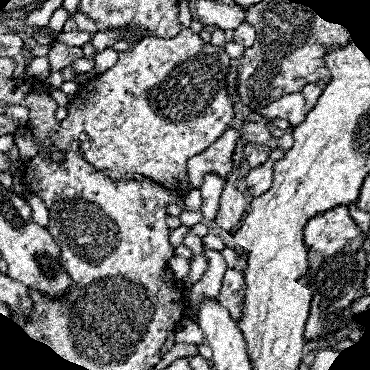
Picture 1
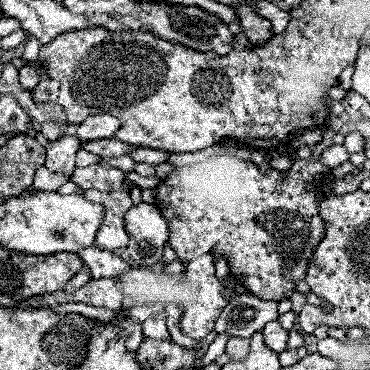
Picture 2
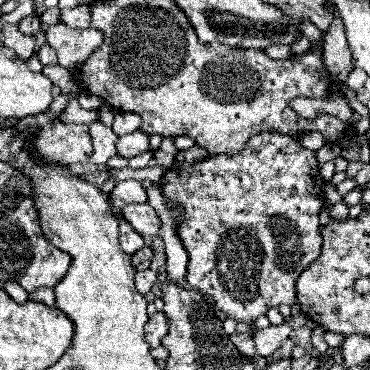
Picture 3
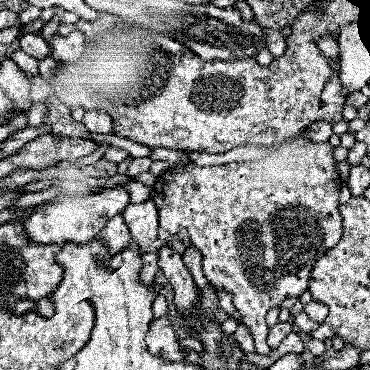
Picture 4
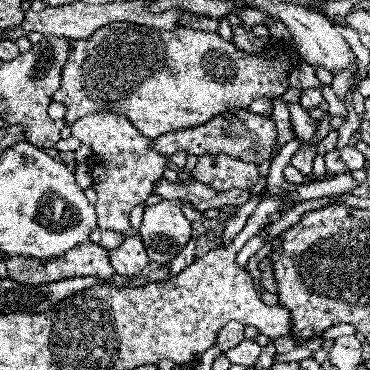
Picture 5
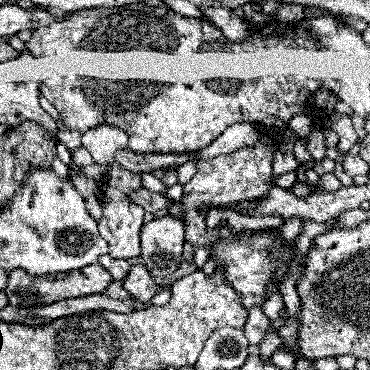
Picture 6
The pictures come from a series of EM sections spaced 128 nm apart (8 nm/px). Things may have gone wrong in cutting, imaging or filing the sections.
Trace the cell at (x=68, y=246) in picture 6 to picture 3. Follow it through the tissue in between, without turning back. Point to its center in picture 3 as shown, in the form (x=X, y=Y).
(x=127, y=192)

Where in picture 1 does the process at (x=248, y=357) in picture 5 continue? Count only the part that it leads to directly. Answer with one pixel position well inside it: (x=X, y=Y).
(x=229, y=16)

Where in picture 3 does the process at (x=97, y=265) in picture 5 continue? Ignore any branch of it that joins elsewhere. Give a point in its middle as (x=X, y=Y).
(x=16, y=248)

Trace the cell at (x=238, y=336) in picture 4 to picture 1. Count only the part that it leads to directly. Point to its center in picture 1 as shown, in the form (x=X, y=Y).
(x=245, y=34)

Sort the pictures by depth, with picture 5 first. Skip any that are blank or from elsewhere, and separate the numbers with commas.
5, 6, 2, 4, 3, 1

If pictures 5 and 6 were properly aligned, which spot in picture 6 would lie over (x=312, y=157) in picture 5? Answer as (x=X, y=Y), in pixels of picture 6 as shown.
(x=313, y=176)

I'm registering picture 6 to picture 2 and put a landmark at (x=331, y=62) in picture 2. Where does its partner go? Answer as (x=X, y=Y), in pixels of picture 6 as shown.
(x=348, y=37)

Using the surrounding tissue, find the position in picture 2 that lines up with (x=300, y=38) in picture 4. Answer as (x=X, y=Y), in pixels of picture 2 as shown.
(x=299, y=36)

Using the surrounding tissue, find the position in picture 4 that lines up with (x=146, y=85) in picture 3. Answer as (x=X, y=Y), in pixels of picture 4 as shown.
(x=134, y=97)

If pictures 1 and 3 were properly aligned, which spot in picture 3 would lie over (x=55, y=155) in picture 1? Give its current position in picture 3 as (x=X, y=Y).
(x=306, y=108)

